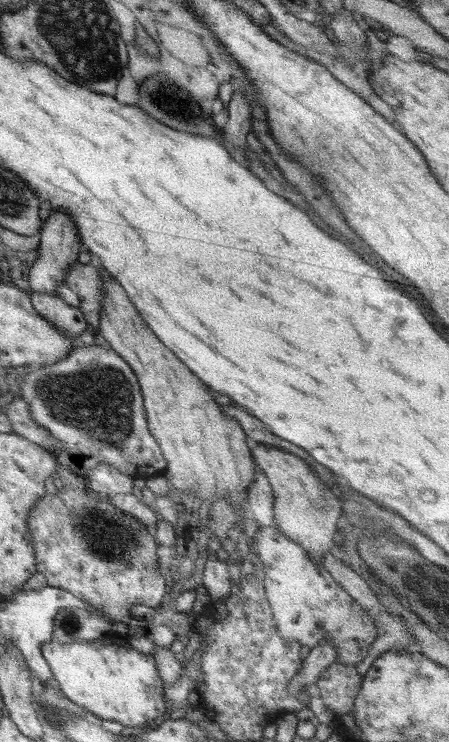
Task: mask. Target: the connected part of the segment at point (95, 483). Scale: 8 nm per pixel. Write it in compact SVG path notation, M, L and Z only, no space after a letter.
M99 464L89 472L88 478L84 478L88 490L102 496L114 494L136 494L131 477L122 474L111 464Z

